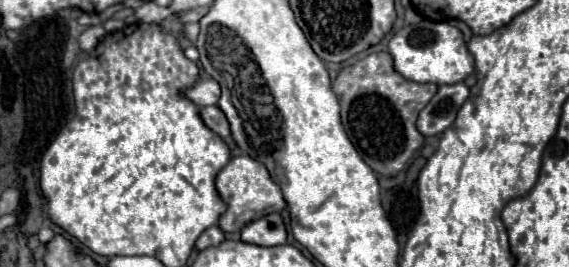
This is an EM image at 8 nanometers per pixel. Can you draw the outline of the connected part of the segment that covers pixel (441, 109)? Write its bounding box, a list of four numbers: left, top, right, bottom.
[417,83,469,137]

